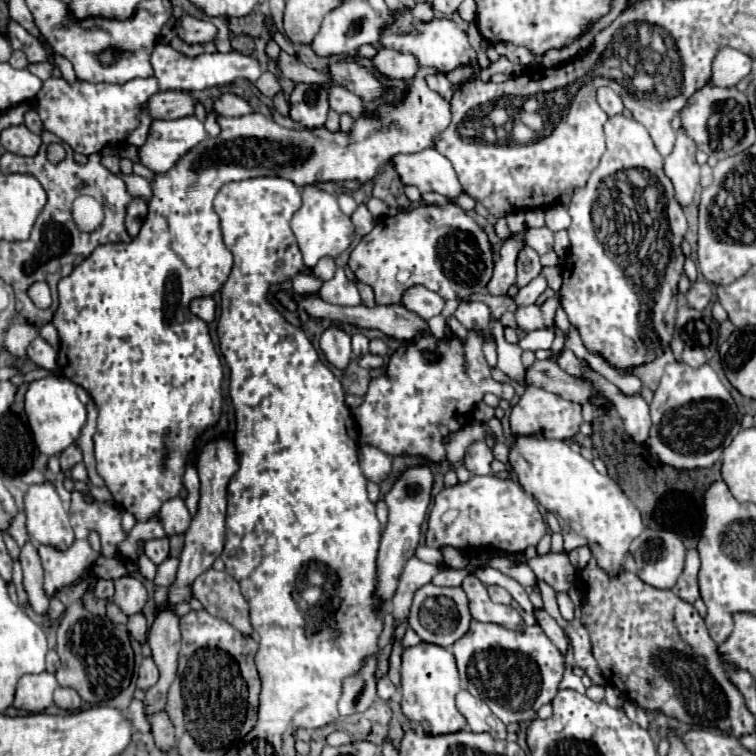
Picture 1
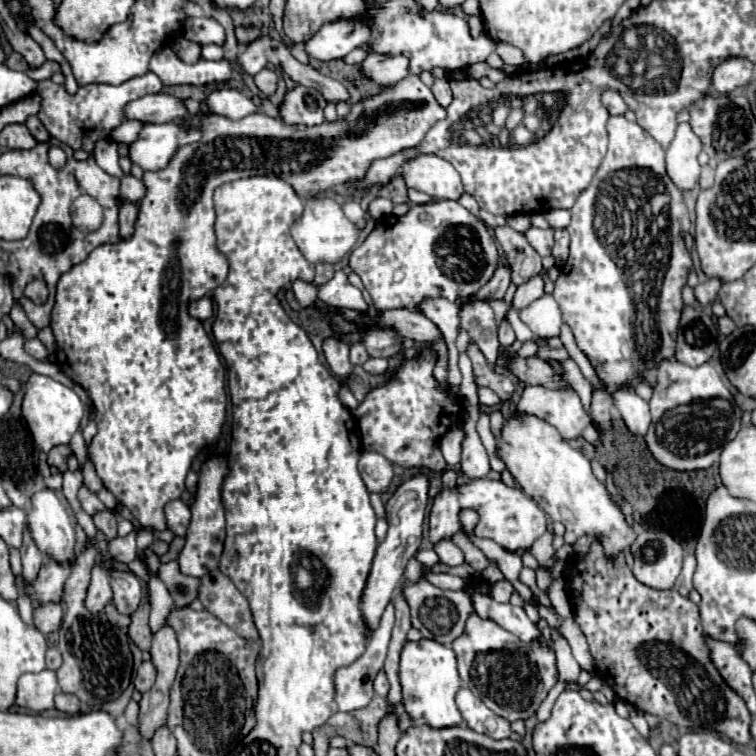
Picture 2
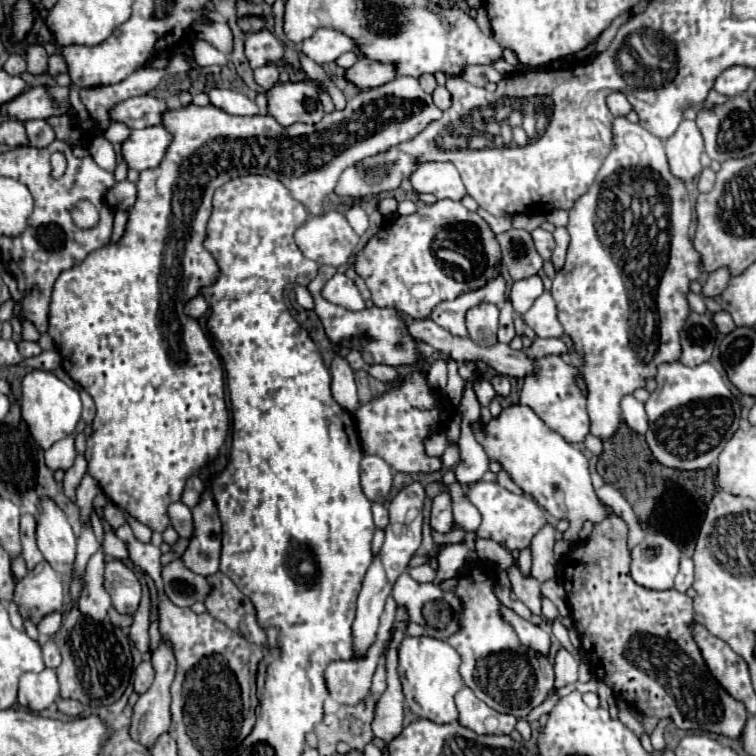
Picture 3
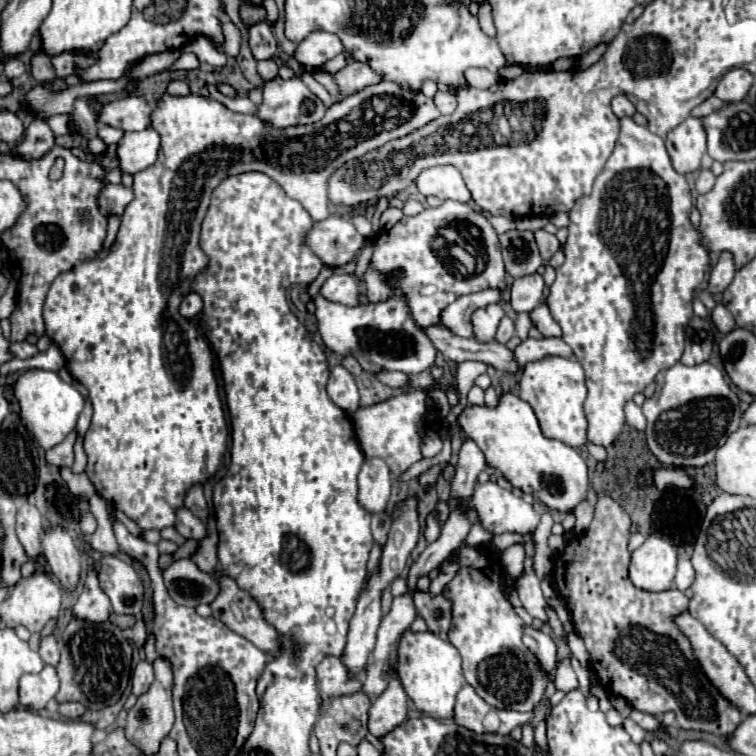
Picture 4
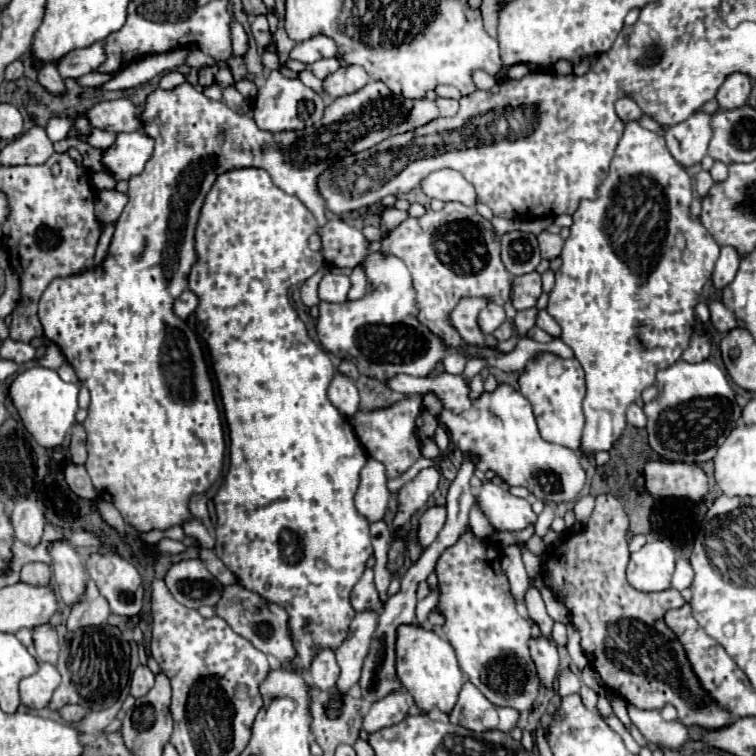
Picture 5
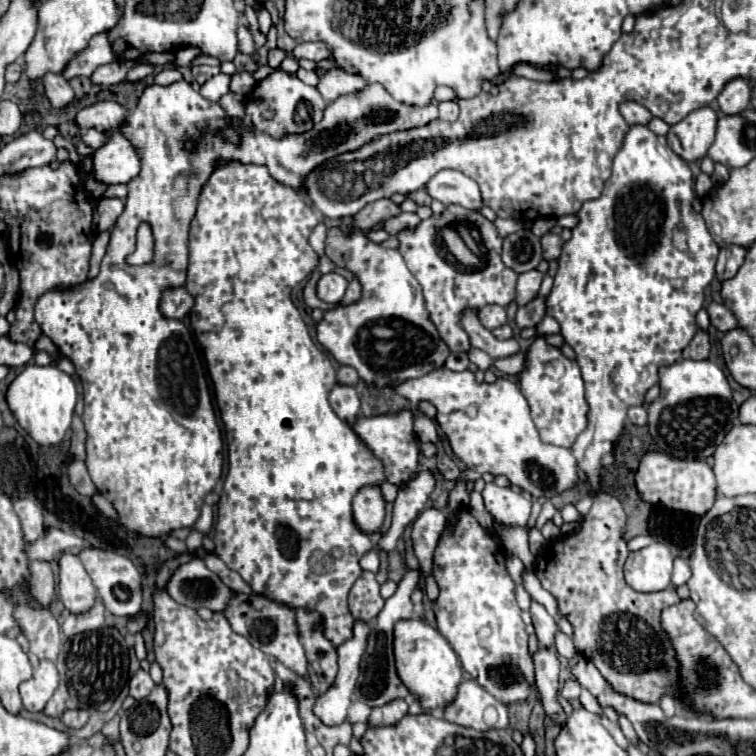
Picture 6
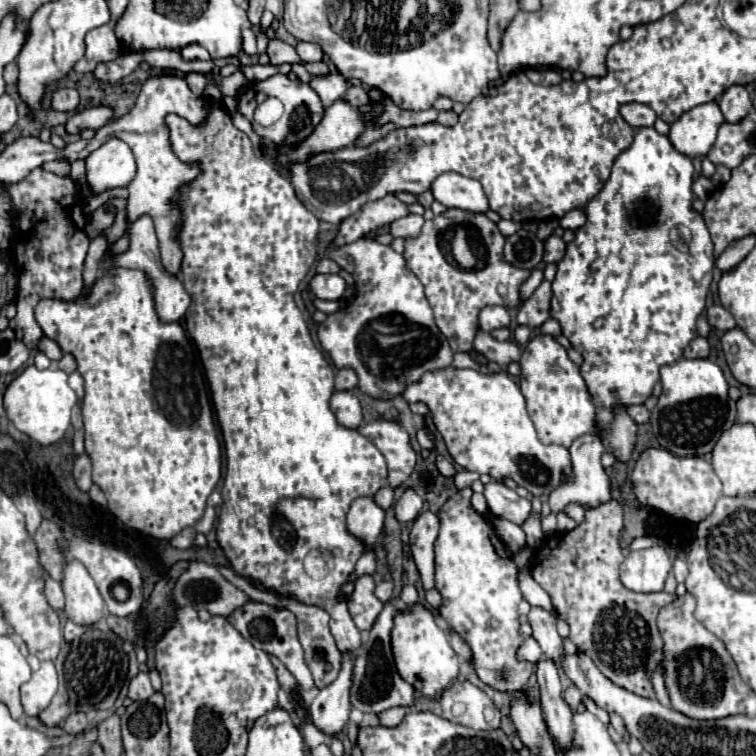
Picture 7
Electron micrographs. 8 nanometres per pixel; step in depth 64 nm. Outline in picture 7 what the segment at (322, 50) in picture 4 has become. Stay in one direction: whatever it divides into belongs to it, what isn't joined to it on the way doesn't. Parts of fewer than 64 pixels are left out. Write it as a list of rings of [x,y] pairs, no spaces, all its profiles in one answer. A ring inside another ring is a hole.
[[[298,42],[296,52],[302,62],[320,62],[324,56],[322,48],[318,44],[310,44],[310,42]]]

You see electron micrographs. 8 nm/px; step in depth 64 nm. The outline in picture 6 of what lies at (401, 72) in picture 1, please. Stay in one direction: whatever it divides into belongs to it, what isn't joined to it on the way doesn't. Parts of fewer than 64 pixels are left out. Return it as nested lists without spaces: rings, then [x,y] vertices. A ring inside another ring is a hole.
[[[340,68],[328,70],[324,76],[320,76],[316,88],[322,94],[326,102],[334,102],[338,96],[354,94],[366,86],[364,78],[360,74],[346,74]]]

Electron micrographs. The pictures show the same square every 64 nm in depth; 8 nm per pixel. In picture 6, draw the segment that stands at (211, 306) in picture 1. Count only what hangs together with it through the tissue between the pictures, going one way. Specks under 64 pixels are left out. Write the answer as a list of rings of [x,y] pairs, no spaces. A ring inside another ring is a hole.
[[[168,288],[166,292],[162,292],[160,308],[166,318],[182,320],[192,306],[194,306],[194,298],[184,288]]]

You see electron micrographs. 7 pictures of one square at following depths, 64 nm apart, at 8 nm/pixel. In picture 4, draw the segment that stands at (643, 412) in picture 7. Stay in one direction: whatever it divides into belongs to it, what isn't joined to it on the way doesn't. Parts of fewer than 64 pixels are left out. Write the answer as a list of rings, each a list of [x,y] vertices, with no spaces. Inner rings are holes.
[[[632,400],[626,404],[624,412],[626,412],[626,422],[628,422],[628,426],[632,426],[632,428],[636,428],[636,430],[644,430],[644,428],[646,428],[646,418],[644,418],[644,414],[642,414],[642,408],[636,406]]]

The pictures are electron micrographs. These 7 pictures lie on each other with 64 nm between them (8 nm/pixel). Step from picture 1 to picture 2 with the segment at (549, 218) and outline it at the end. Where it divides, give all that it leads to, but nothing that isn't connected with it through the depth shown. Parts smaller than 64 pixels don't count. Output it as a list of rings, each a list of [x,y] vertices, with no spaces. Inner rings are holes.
[[[550,210],[544,214],[544,218],[548,220],[548,224],[556,230],[556,228],[566,228],[570,224],[570,212],[568,210]]]

